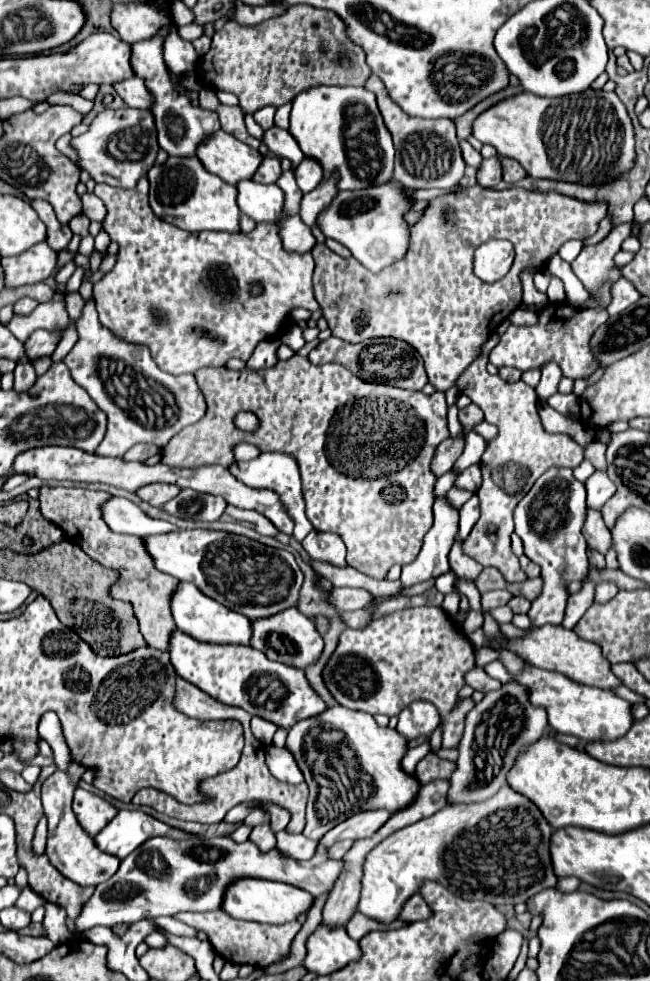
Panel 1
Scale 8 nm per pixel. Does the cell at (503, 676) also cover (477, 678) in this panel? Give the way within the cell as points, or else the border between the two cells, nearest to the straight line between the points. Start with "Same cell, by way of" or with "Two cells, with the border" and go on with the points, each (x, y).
Two cells, with the border (484, 667), (484, 670), (488, 673), (488, 676), (491, 676), (492, 678), (495, 678), (497, 681), (503, 683)

